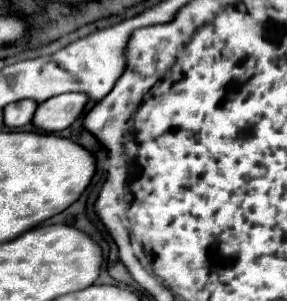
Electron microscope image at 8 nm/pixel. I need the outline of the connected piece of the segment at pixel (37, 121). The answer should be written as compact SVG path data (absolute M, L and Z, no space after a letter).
M60 94L38 104L32 124L42 132L60 132L68 128L84 110L88 102L86 94Z

